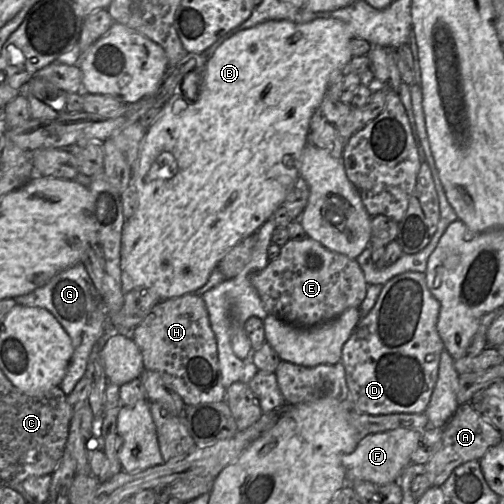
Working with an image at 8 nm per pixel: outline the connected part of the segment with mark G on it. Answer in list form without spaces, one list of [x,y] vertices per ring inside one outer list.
[[[79,262],[52,277],[45,285],[34,291],[14,298],[19,305],[35,306],[47,309],[66,330],[71,338],[73,354],[67,373],[60,383],[60,388],[68,396],[77,382],[85,375],[88,359],[96,342],[107,330],[108,316],[87,270]]]

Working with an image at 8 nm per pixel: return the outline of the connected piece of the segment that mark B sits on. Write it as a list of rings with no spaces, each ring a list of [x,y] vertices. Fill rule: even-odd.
[[[330,17],[317,18],[307,23],[265,21],[241,30],[225,40],[206,63],[197,87],[194,79],[191,82],[183,81],[181,89],[176,90],[162,107],[158,118],[147,128],[140,145],[137,170],[133,175],[138,206],[135,213],[125,221],[121,236],[120,265],[124,281],[129,287],[152,290],[161,300],[194,294],[207,282],[220,260],[235,245],[256,233],[273,216],[300,177],[300,157],[307,144],[310,120],[315,111],[320,109],[331,75],[344,69],[351,60],[352,38],[342,21]]]

